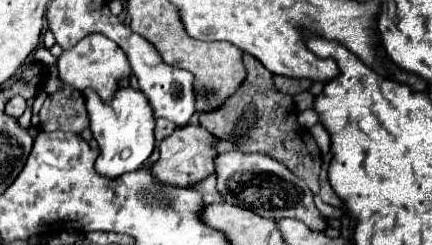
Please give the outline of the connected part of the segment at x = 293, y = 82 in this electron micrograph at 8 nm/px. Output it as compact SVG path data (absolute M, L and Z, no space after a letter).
M275 75L273 81L275 81L275 87L277 87L279 91L289 93L289 95L301 93L301 91L309 89L309 85L311 85L309 79L291 79L291 77L281 77L281 75Z

